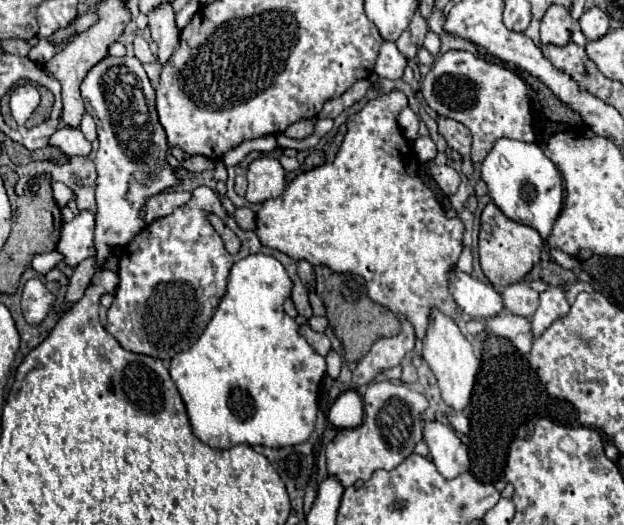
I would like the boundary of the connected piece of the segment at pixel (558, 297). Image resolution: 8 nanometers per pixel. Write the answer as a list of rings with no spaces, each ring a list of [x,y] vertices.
[[[549,286],[545,292],[541,292],[541,304],[531,320],[533,336],[541,336],[545,328],[549,328],[557,318],[565,316],[569,312],[569,302],[565,298],[563,288]]]

